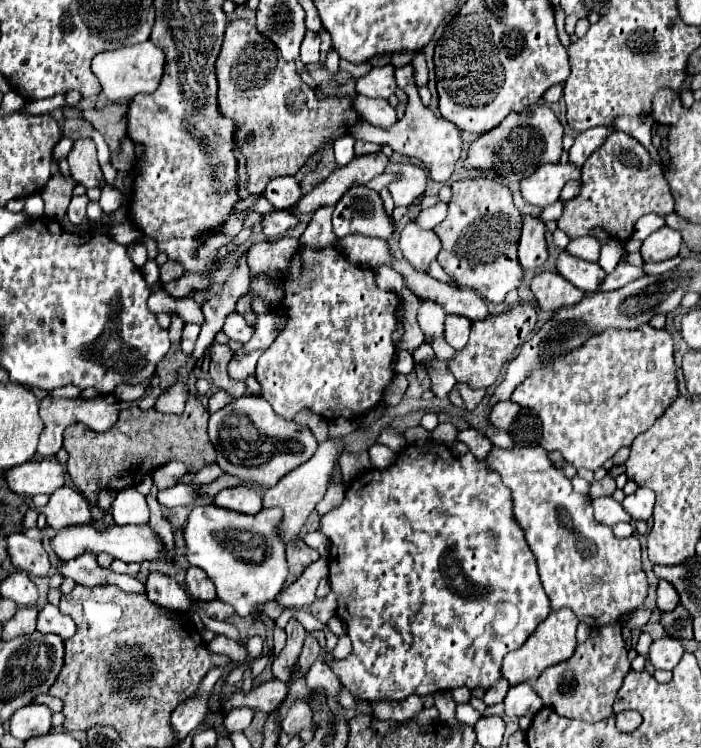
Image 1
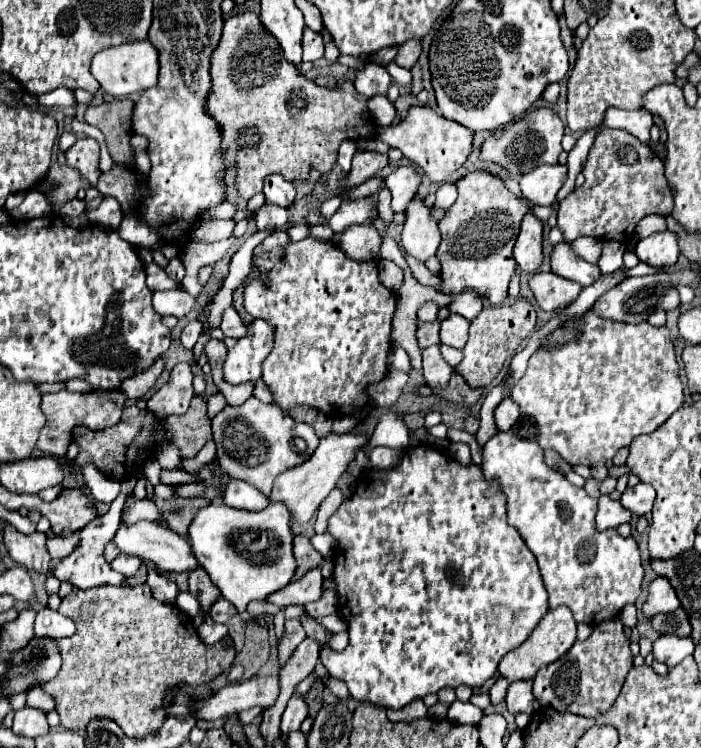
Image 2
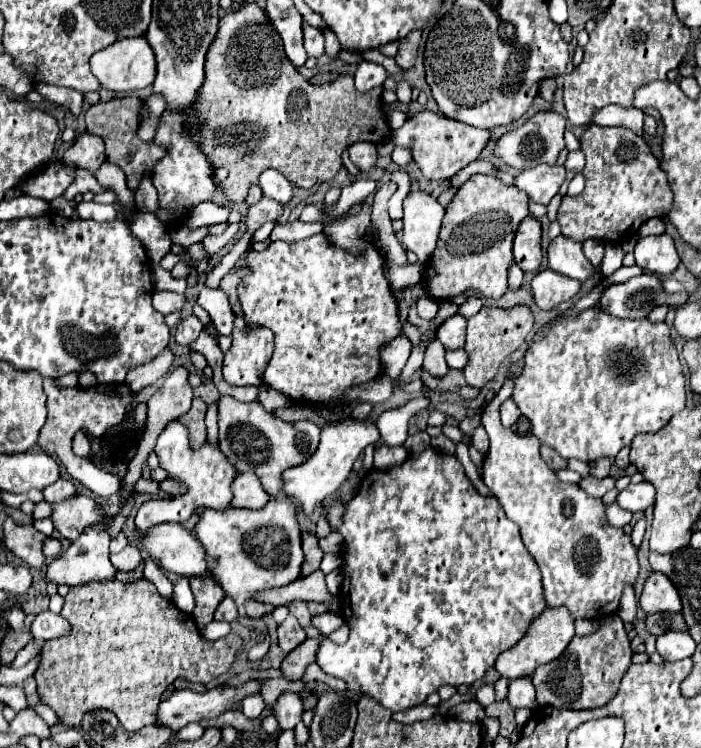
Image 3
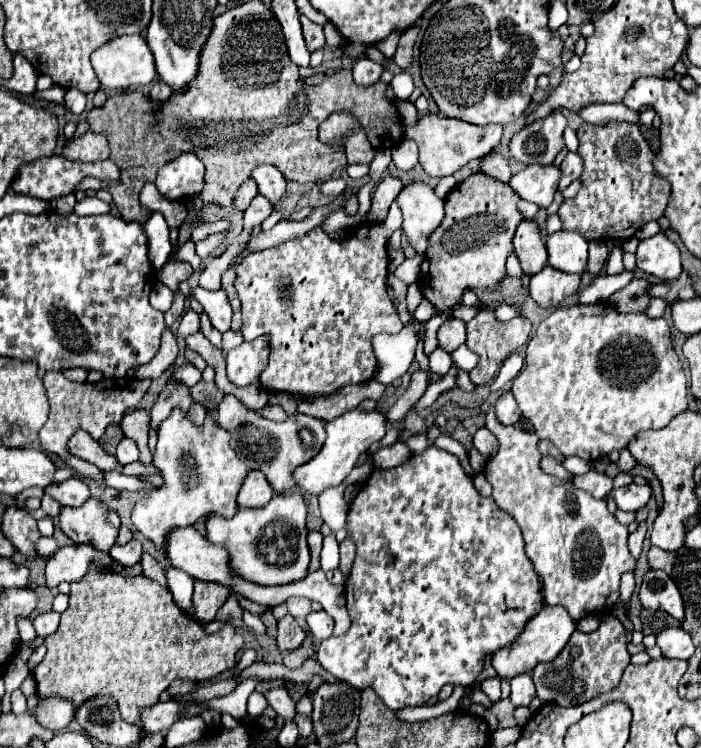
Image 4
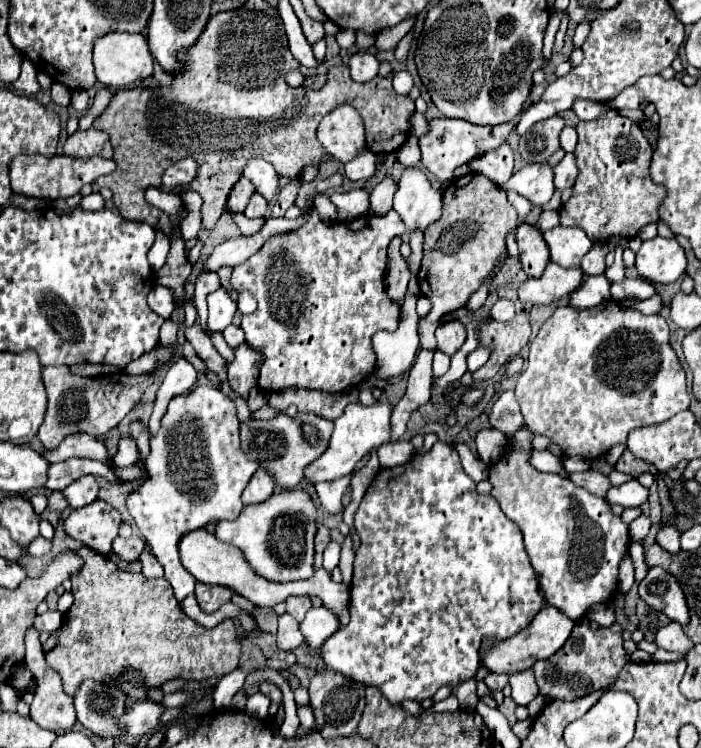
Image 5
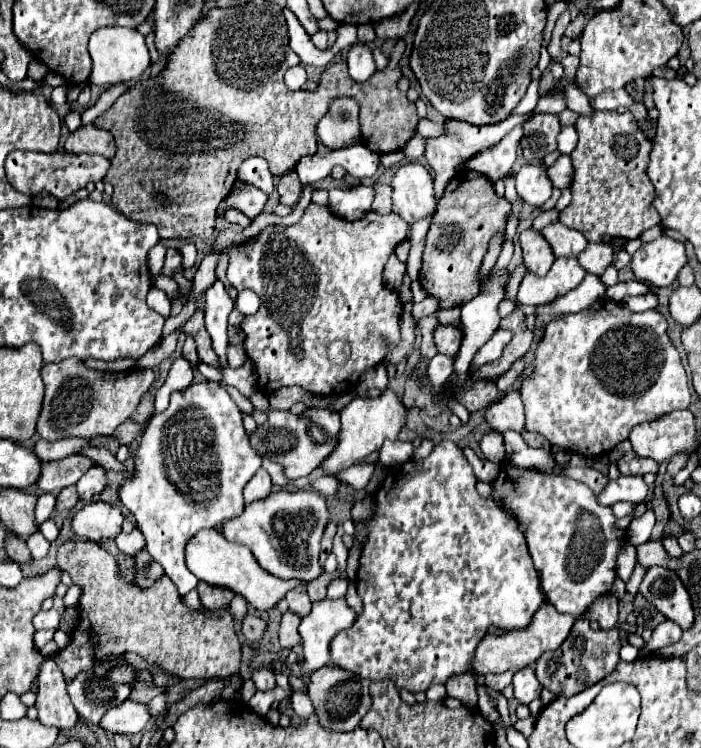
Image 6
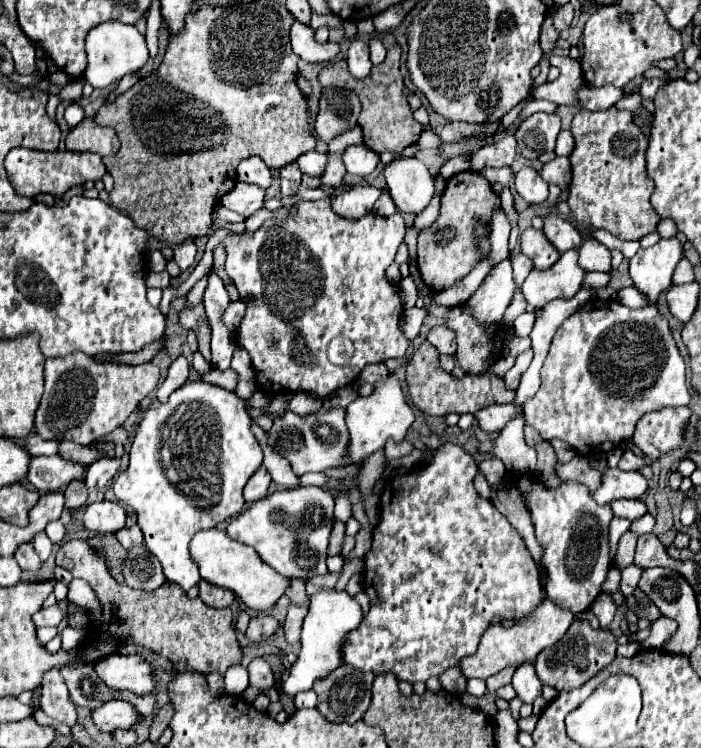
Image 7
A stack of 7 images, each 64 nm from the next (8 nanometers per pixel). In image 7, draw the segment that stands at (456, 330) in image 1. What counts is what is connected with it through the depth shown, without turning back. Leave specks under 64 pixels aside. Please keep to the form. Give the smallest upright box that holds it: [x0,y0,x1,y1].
[428,326,456,356]

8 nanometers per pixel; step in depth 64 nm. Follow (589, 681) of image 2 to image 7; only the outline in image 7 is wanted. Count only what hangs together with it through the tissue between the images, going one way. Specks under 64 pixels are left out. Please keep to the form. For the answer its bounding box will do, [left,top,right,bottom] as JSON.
[536,620,616,690]

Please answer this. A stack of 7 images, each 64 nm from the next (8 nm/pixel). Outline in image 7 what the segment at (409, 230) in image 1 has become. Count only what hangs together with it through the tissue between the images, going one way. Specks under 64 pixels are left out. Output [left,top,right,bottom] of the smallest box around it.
[384,158,434,214]

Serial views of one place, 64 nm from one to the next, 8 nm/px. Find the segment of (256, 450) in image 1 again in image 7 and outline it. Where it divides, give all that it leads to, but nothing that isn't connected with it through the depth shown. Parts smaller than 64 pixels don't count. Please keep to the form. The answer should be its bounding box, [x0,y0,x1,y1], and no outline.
[268,408,362,476]

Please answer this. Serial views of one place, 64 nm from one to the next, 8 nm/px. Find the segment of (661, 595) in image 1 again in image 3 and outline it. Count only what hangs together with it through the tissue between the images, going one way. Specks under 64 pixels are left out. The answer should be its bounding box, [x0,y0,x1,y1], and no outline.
[640,572,682,614]

